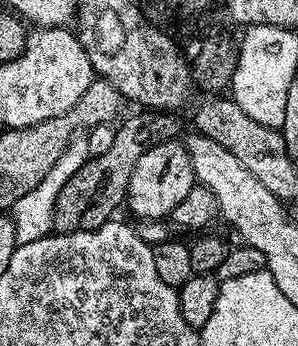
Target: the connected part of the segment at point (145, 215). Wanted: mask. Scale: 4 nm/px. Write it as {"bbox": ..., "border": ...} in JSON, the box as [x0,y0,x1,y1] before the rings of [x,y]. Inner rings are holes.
{"bbox":[124,139,195,222],"border":[[[178,139],[164,141],[140,155],[136,171],[132,171],[132,183],[128,183],[124,205],[139,217],[139,222],[162,221],[169,218],[172,207],[182,202],[195,183],[192,159],[185,144]]]}

